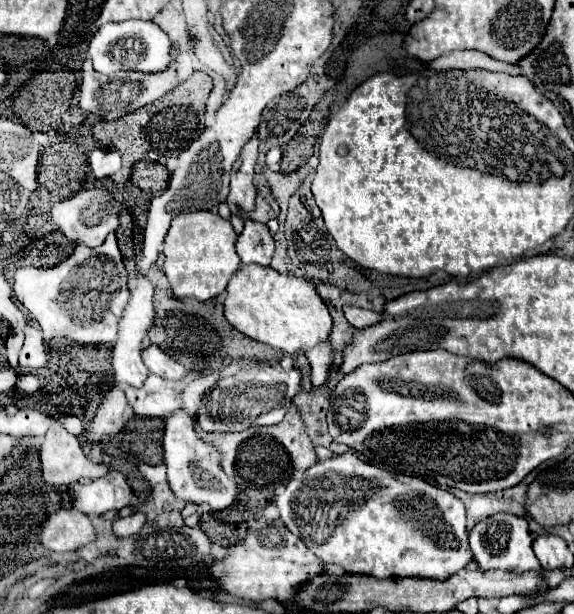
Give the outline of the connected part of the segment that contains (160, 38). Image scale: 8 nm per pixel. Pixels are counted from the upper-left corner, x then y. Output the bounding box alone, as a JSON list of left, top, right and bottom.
[88,20,170,74]

